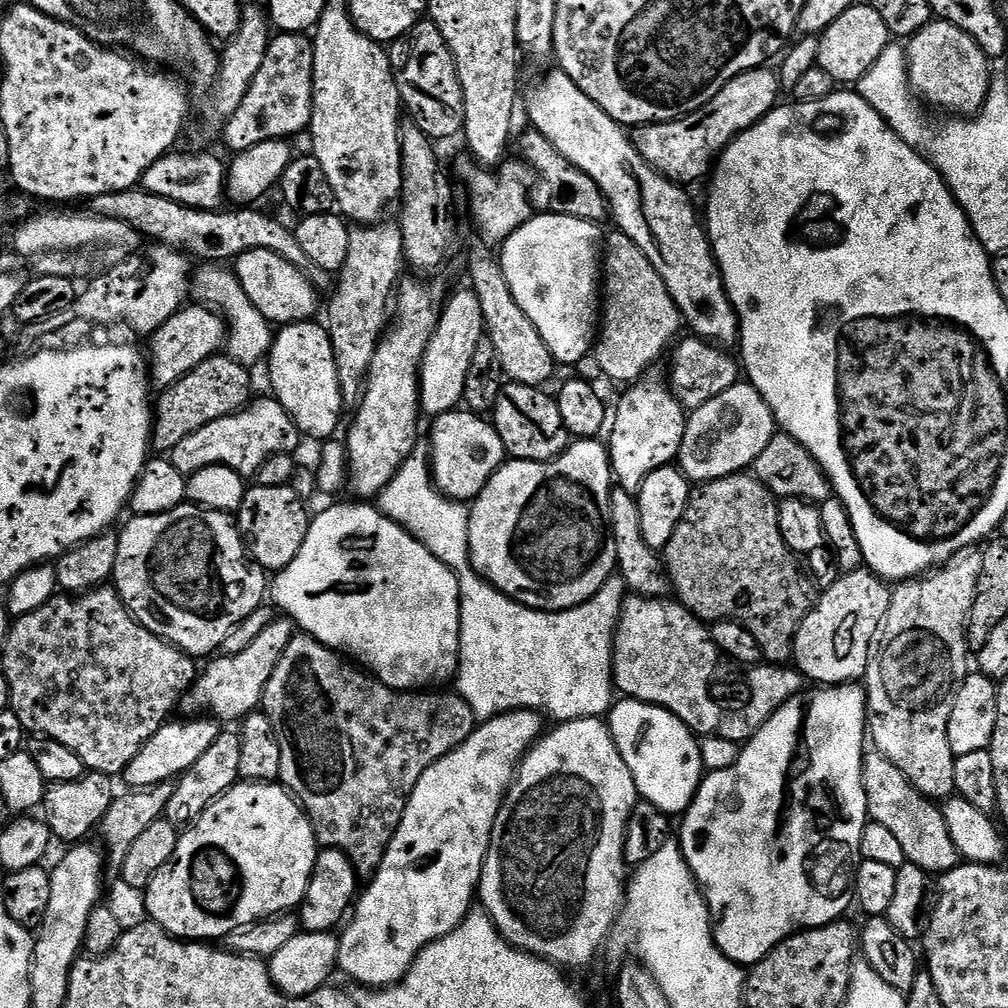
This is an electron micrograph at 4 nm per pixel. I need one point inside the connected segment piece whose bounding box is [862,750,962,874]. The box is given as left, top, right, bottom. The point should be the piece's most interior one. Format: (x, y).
(919, 824)

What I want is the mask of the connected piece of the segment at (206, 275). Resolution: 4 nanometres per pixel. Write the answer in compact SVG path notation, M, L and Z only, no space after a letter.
M204 266L195 273L190 288L197 301L208 306L215 306L222 310L226 317L226 352L233 360L245 366L253 366L265 359L272 350L274 339L273 325L264 315L250 302L246 290L241 286L235 271L226 269L224 266Z

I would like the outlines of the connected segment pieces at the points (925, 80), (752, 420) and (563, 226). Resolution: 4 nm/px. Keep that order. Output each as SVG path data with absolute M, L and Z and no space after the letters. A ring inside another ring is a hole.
M939 18L933 19L932 23L907 41L908 53L908 80L912 83L912 90L925 105L933 104L936 108L945 108L945 113L959 114L964 118L972 118L983 109L988 91L994 79L994 73L990 65L990 59L979 48L978 42L956 25Z
M737 382L730 386L730 390L722 390L718 398L710 398L710 402L691 409L682 438L678 467L692 482L735 476L751 469L758 454L770 446L770 438L776 435L776 419L762 394L750 382Z
M536 214L532 219L527 220L513 236L503 241L502 249L504 253L498 256L498 261L503 270L506 282L510 286L510 294L514 294L514 302L518 302L518 306L522 306L522 310L526 314L526 318L530 318L530 322L534 322L534 326L538 330L538 334L542 334L544 345L552 352L553 361L557 365L560 364L576 364L584 355L591 353L594 348L594 341L598 335L598 317L602 312L602 231L601 225L591 224L589 220L582 218L570 218L569 216L553 216L551 214Z

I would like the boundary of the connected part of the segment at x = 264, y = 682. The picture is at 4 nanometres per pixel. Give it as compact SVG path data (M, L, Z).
M287 618L273 619L256 636L251 644L233 651L233 656L217 655L208 669L197 675L196 683L180 697L178 712L184 718L200 718L207 714L217 721L243 721L244 717L261 707L264 691L282 658L286 646L294 635L294 625Z

